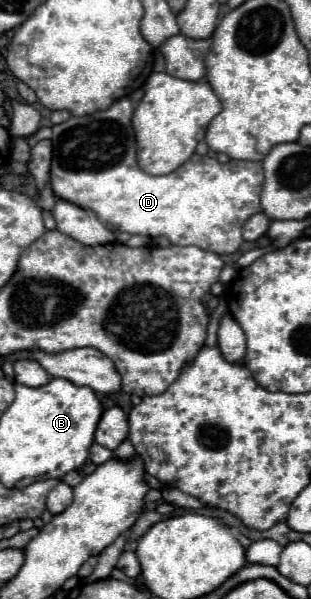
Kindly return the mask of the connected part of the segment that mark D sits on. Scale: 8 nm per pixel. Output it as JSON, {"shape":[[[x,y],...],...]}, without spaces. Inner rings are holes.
{"shape":[[[131,98],[117,100],[109,110],[95,112],[93,116],[69,118],[67,122],[53,126],[55,154],[51,160],[51,188],[57,198],[67,200],[79,208],[93,210],[99,220],[113,232],[141,234],[141,236],[165,236],[175,246],[199,246],[215,254],[233,254],[239,250],[243,238],[243,222],[261,210],[259,194],[263,186],[261,162],[229,160],[221,164],[217,158],[193,154],[183,166],[165,176],[149,176],[137,166],[135,134],[131,116],[135,104]]]}

